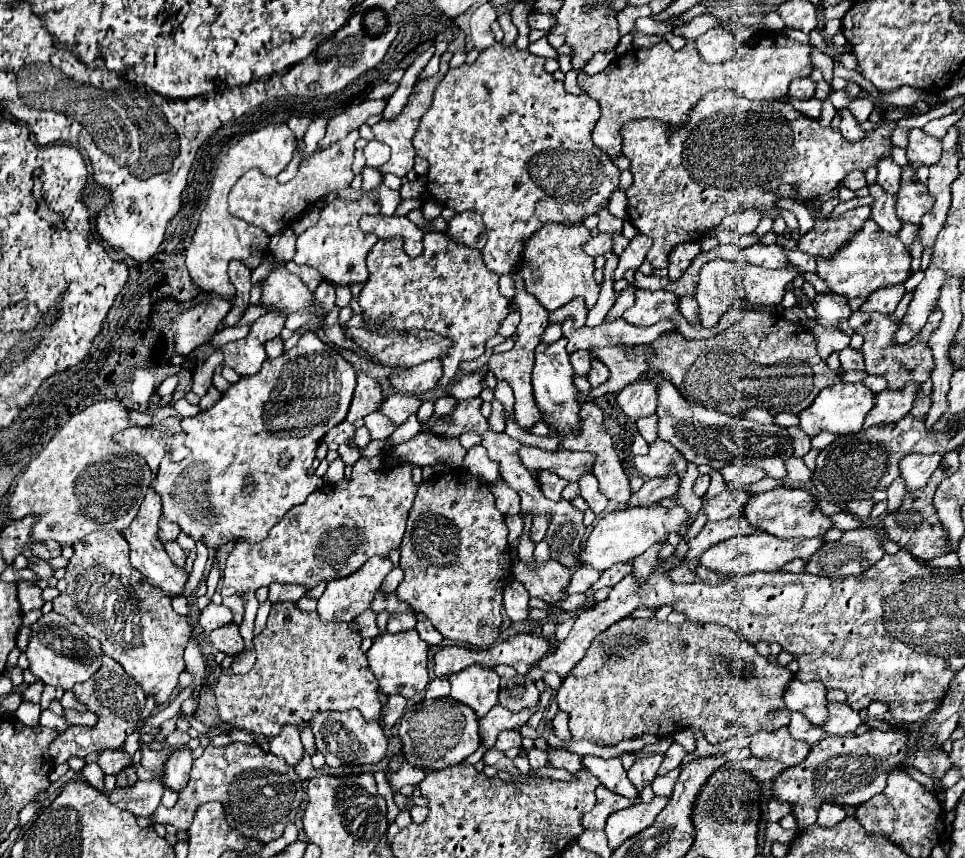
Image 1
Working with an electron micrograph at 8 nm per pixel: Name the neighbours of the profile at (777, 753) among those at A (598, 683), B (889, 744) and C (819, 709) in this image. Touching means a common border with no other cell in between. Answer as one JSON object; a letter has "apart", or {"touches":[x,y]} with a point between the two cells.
{"A":{"touches":[768,731]},"B":{"touches":[801,762]},"C":"apart"}

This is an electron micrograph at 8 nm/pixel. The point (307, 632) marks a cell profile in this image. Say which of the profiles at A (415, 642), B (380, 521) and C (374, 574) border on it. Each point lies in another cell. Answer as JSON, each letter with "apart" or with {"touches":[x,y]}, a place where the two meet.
{"A":{"touches":[372,673]},"B":{"touches":[254,664]},"C":{"touches":[333,621]}}

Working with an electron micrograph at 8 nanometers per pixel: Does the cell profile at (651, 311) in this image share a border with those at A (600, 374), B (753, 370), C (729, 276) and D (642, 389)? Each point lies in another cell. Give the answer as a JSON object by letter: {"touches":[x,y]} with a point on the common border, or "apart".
{"A":"apart","B":{"touches":[708,337]},"C":{"touches":[718,321]},"D":"apart"}

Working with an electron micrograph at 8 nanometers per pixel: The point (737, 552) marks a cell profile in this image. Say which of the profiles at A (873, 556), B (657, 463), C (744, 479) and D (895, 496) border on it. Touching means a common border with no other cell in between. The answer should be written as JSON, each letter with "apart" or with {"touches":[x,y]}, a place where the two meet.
{"A":{"touches":[815,552]},"B":"apart","C":"apart","D":"apart"}

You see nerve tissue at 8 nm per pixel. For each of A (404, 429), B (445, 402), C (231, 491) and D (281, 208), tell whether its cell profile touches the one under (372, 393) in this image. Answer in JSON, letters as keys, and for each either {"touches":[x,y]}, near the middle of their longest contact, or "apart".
{"A":"apart","B":"apart","C":{"touches":[352,396]},"D":"apart"}

